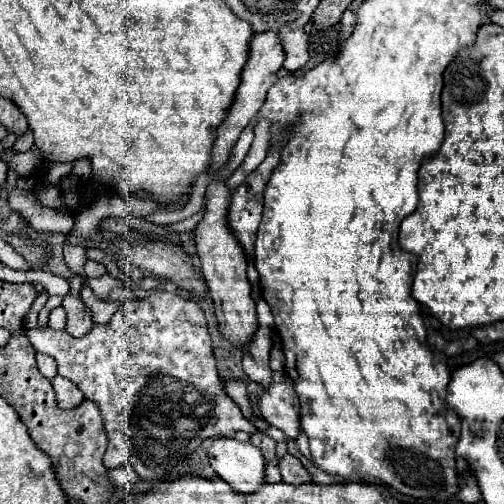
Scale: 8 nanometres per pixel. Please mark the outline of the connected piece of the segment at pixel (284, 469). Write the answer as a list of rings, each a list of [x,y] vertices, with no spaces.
[[[285,454],[281,460],[279,460],[279,468],[281,468],[281,476],[283,476],[283,482],[285,484],[307,484],[311,482],[311,474],[305,470],[305,466],[291,454]]]

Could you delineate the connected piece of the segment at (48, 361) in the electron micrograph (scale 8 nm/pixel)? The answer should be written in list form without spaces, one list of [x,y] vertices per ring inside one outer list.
[[[37,352],[36,362],[37,366],[39,366],[39,370],[41,370],[41,374],[43,374],[45,378],[51,380],[51,378],[57,374],[57,362],[55,362],[53,358],[49,358],[47,354]]]

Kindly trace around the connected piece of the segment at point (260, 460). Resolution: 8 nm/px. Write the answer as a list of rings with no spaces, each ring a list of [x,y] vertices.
[[[217,438],[209,446],[213,470],[241,494],[251,494],[265,484],[265,458],[259,448],[235,438]]]

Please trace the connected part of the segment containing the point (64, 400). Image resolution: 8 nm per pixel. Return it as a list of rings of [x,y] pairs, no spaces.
[[[55,376],[51,380],[53,384],[53,390],[57,394],[57,402],[63,406],[63,408],[71,408],[71,406],[77,406],[81,400],[83,400],[83,392],[79,392],[79,388],[75,384],[71,384],[71,380],[63,378],[63,376]]]

